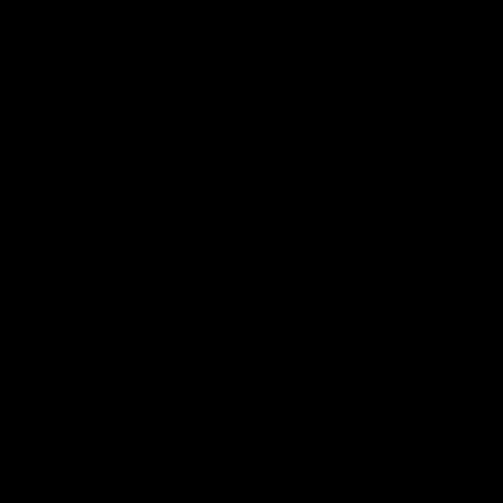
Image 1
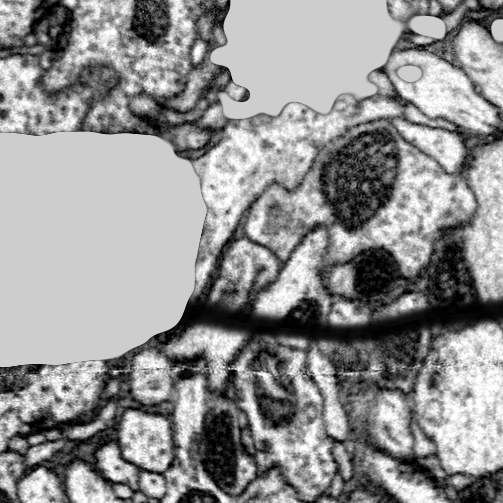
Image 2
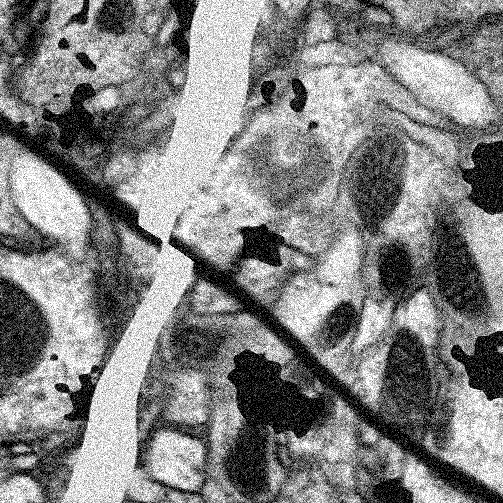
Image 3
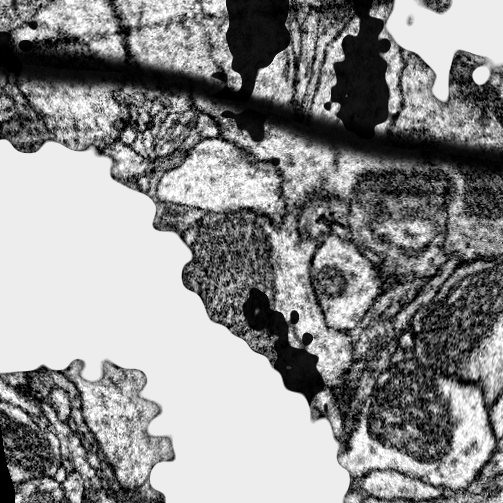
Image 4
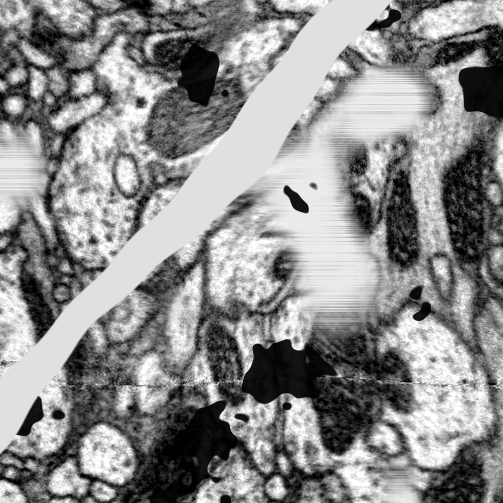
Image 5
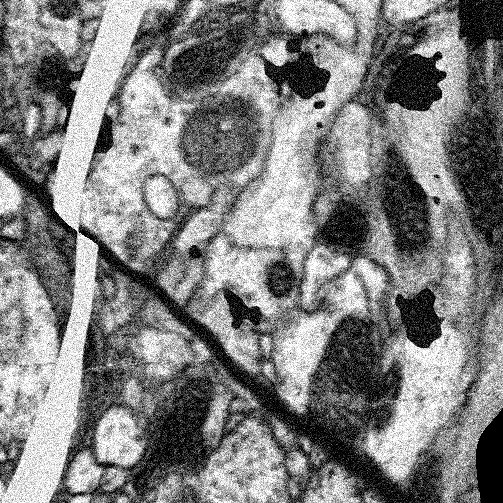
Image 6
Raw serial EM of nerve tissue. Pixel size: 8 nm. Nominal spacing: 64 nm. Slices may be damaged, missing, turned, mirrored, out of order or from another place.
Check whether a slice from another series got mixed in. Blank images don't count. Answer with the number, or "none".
4

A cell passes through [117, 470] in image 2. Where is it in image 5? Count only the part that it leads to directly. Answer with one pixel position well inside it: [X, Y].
[65, 480]

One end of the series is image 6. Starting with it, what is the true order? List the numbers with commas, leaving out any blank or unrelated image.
6, 5, 3, 2

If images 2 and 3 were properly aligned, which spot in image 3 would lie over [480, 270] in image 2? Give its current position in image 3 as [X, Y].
[484, 262]

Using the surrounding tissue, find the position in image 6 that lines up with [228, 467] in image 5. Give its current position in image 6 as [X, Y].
[244, 439]

